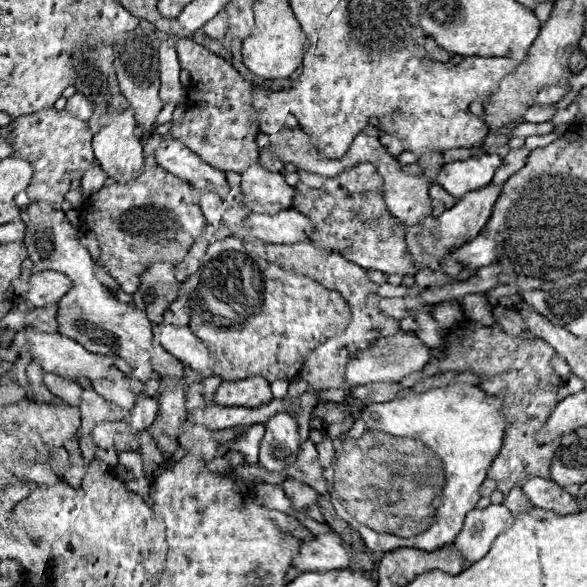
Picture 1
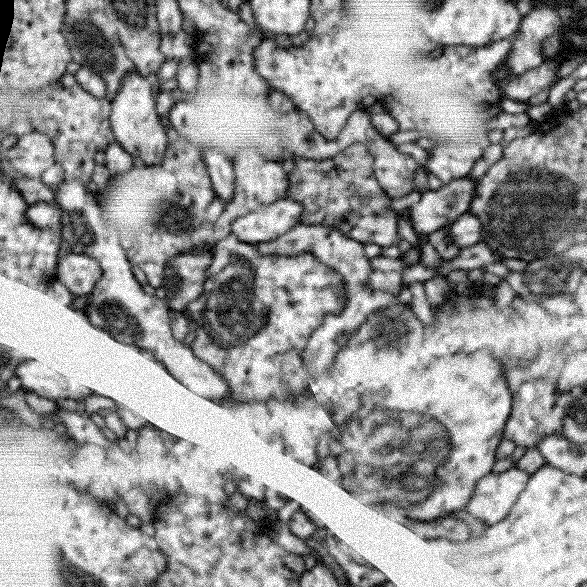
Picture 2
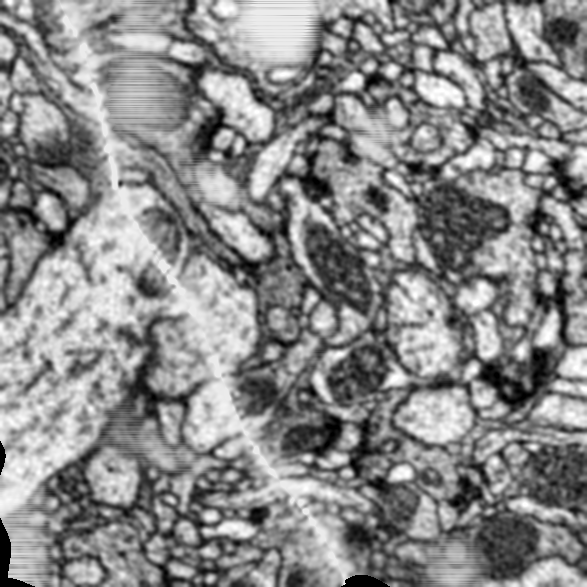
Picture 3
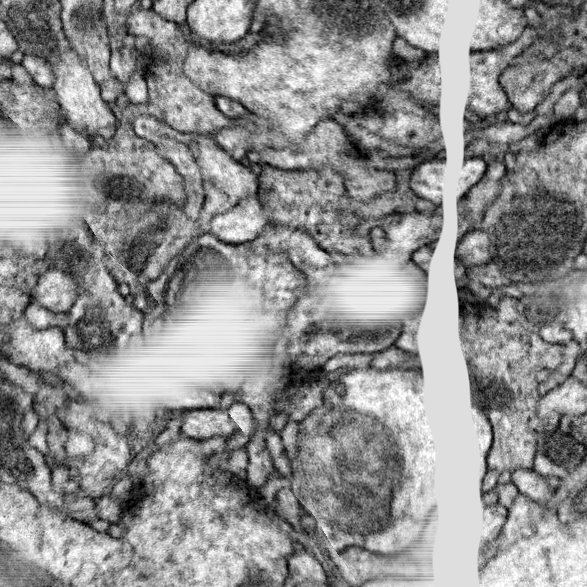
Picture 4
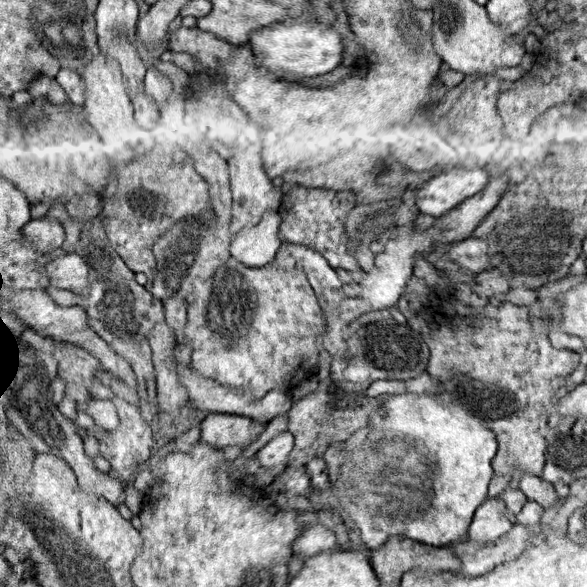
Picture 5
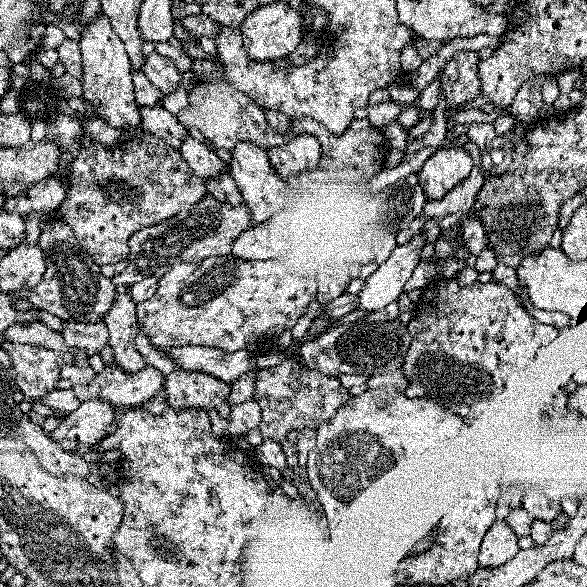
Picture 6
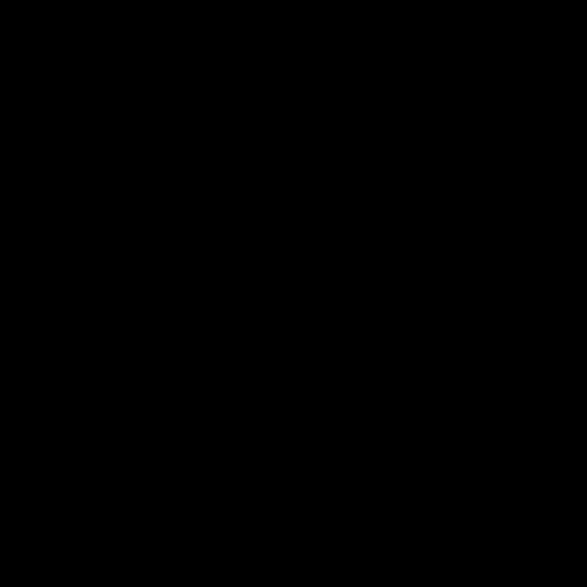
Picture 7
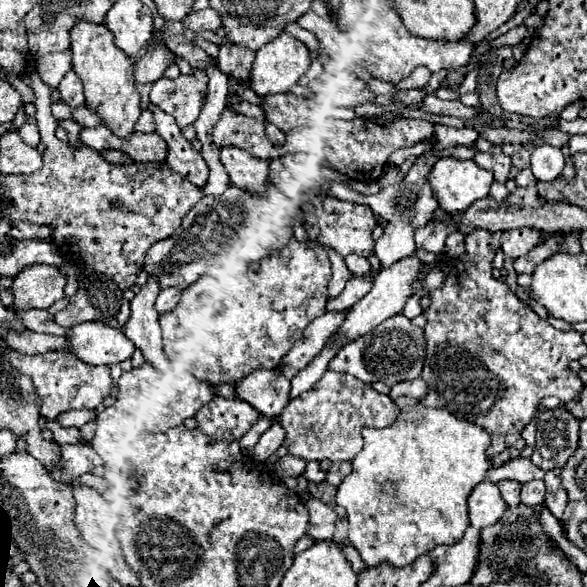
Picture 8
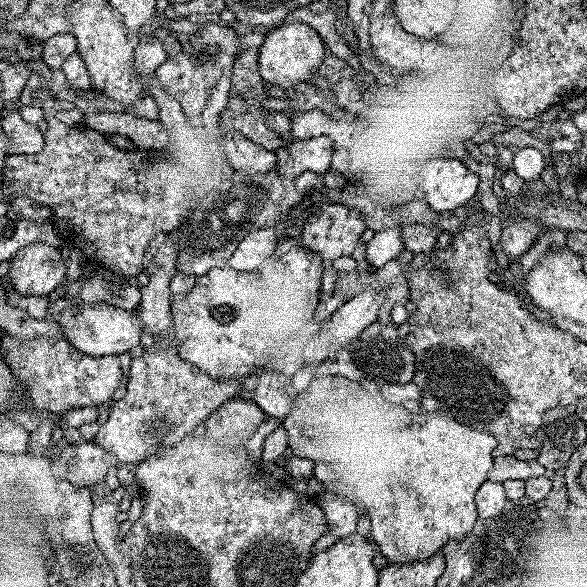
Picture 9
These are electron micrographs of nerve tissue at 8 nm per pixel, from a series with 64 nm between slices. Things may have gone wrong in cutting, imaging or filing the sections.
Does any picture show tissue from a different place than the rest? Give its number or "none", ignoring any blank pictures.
3

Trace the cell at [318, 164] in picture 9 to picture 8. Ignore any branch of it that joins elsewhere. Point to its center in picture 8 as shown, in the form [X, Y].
[288, 174]

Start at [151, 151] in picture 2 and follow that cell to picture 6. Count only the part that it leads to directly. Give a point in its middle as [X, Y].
[108, 79]

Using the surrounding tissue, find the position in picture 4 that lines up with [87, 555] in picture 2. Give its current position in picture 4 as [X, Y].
[54, 571]

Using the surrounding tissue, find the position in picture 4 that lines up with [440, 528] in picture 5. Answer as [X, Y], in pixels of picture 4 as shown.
[397, 536]

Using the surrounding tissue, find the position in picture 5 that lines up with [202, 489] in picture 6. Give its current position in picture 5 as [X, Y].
[201, 522]

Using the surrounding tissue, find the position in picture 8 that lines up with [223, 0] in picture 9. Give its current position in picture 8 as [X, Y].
[218, 16]

